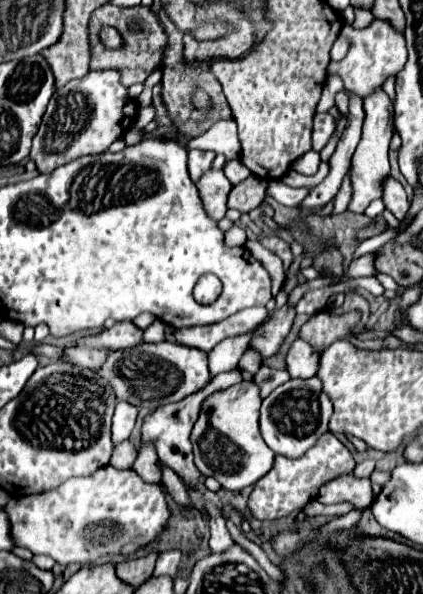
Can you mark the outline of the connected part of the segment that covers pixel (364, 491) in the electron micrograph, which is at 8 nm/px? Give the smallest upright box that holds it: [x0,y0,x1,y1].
[317,473,373,509]

